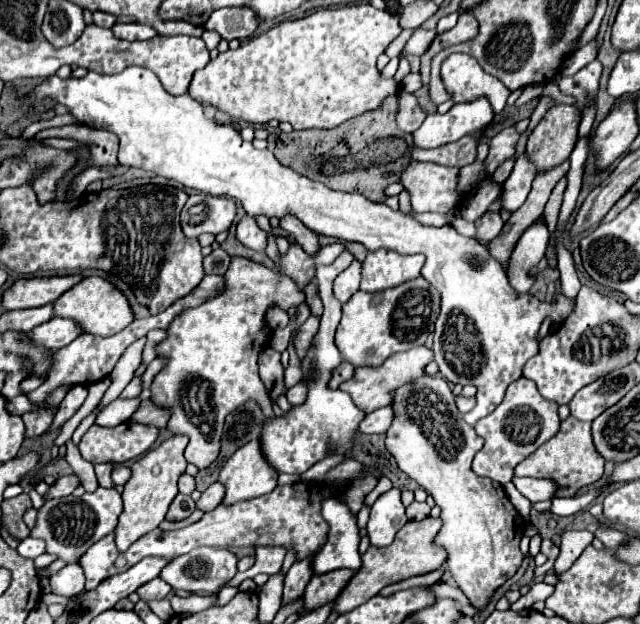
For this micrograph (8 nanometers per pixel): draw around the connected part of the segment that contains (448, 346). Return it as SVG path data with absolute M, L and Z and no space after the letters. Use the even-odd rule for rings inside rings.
M131 66L125 68L121 74L105 76L97 72L89 72L83 78L59 78L57 74L49 76L49 80L43 80L39 86L35 86L23 100L41 102L41 100L53 100L69 108L69 114L85 126L91 128L103 128L119 136L118 160L123 166L143 168L149 172L155 172L159 176L165 176L169 180L175 180L183 184L185 188L195 188L203 194L213 196L229 196L243 204L245 212L249 216L265 214L267 218L291 212L295 214L307 228L323 234L333 236L339 240L355 240L361 242L367 250L395 250L399 254L425 254L427 262L423 266L423 278L433 284L441 294L441 314L435 322L435 340L433 340L433 352L435 362L439 366L439 372L445 380L453 384L475 384L477 390L477 406L463 414L463 420L469 426L475 426L481 418L489 416L503 400L505 388L521 378L521 370L525 362L537 354L539 342L537 332L545 318L549 318L555 324L561 324L575 308L575 300L567 298L561 292L559 278L555 281L555 299L551 302L541 301L531 294L515 294L515 290L509 286L503 266L489 256L487 248L479 244L475 238L461 236L451 224L445 226L423 226L417 220L413 220L409 214L395 212L387 204L371 202L363 194L349 194L349 192L335 192L329 190L321 182L313 182L301 174L297 174L291 168L283 168L283 164L269 152L269 150L257 150L251 142L245 142L239 132L233 126L217 126L213 120L209 120L203 112L203 106L193 100L191 96L173 96L163 90L159 84L159 78L141 68Z

